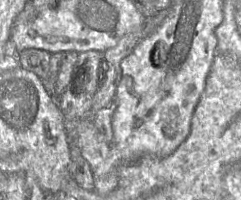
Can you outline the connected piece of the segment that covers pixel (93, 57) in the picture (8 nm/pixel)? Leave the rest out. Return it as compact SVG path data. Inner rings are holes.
M97 50L79 53L74 67L71 88L77 93L95 94L101 83L101 67L104 55Z

